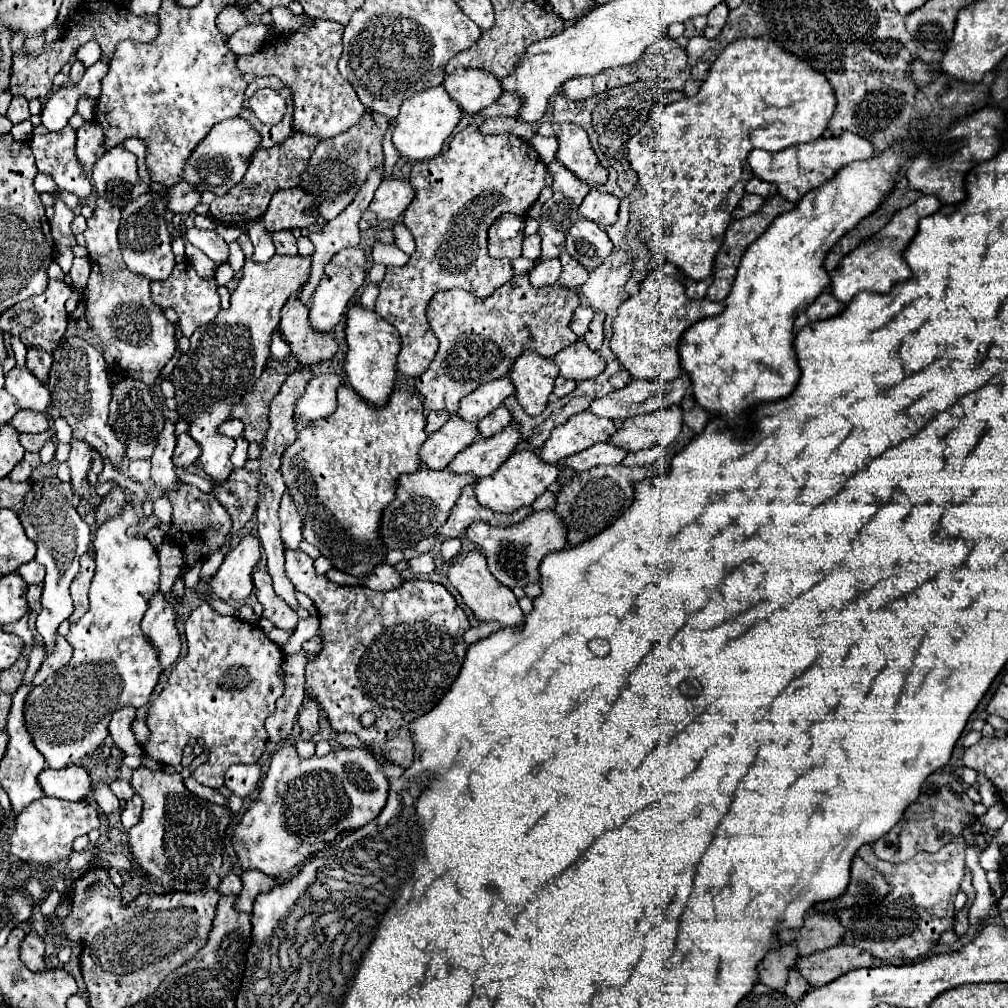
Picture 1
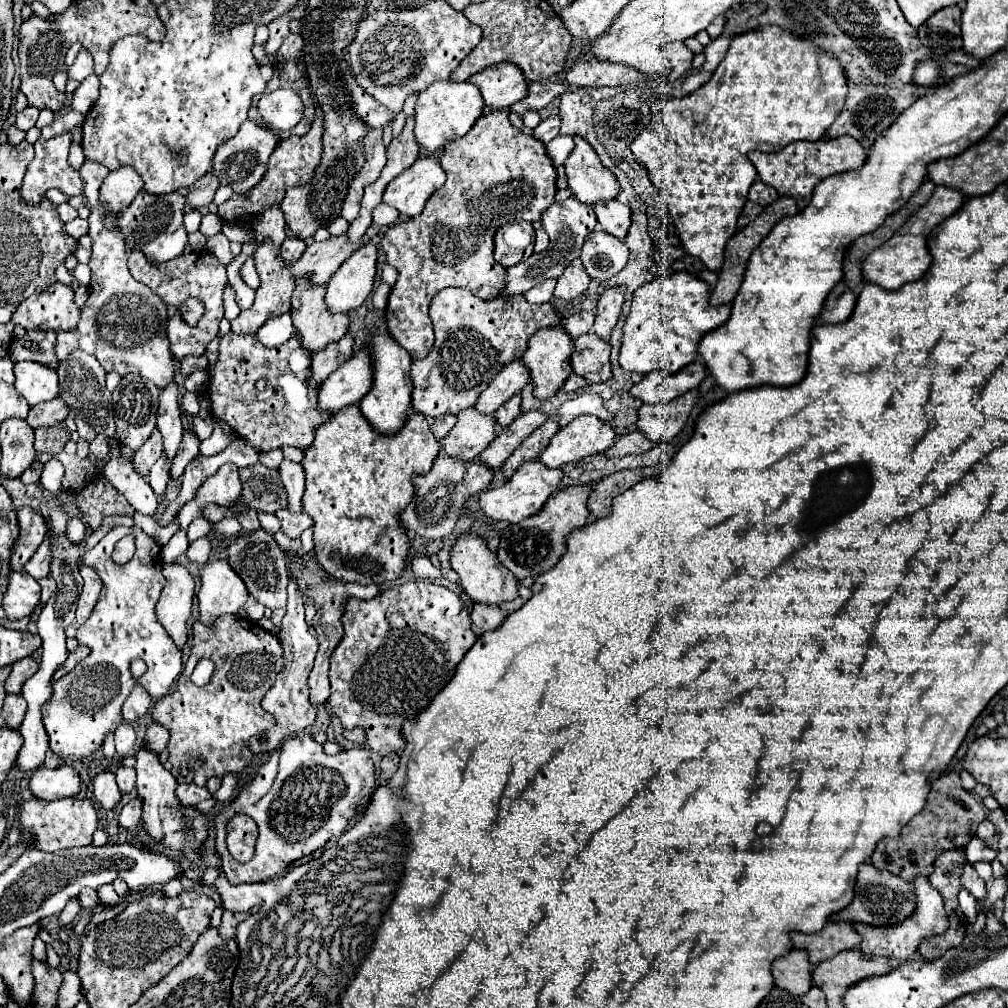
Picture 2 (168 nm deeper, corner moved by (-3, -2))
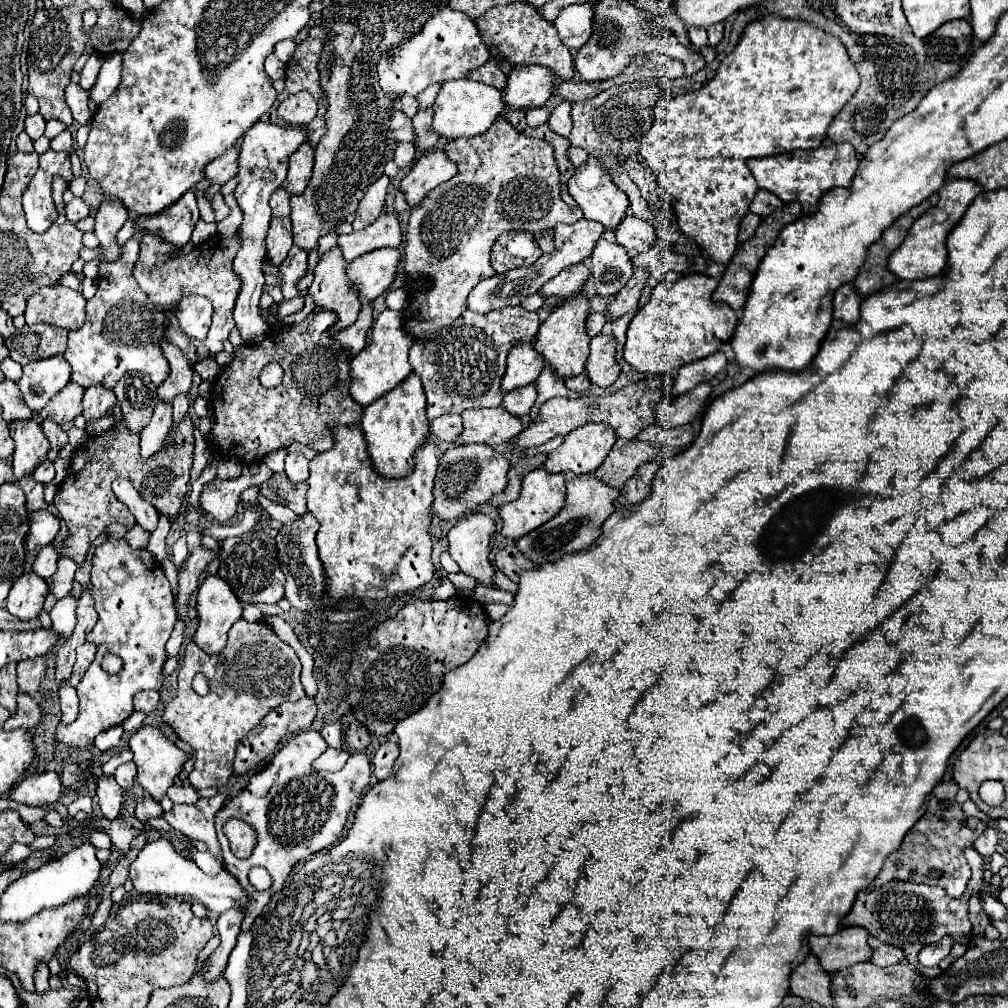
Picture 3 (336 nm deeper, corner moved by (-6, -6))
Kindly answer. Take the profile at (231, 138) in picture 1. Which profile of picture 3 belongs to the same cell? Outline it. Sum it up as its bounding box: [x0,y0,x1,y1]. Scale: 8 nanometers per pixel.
[234,122,308,344]

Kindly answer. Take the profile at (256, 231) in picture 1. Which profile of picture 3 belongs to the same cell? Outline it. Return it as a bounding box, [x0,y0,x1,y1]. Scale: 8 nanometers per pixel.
[270,188,290,218]

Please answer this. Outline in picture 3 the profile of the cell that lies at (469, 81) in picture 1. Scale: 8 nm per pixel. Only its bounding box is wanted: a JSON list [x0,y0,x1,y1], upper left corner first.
[502,66,554,110]

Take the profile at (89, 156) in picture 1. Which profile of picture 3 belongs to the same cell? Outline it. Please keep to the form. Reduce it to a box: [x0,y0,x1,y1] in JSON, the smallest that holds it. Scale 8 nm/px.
[64,238,170,388]

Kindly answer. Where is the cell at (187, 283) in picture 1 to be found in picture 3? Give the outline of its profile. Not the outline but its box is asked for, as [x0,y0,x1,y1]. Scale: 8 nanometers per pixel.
[134,232,242,364]

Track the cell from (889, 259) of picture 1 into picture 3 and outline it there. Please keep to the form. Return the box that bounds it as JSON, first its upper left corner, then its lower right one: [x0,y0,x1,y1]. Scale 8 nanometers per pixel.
[888,180,982,280]

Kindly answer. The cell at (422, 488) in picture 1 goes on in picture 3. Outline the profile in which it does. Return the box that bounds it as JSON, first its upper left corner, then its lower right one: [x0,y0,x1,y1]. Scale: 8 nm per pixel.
[432,444,508,520]

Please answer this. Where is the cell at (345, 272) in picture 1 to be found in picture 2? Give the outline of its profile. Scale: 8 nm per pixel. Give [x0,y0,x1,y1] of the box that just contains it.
[325,244,377,314]

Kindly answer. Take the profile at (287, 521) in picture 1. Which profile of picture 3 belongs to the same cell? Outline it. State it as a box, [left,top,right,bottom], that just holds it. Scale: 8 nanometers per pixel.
[286,454,308,482]

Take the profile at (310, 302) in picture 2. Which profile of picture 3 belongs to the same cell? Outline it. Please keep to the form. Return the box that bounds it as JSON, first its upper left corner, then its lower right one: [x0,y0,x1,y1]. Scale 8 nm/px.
[308,246,362,334]

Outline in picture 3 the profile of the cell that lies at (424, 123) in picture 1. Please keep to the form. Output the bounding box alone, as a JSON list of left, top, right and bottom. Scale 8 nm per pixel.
[434,78,506,138]

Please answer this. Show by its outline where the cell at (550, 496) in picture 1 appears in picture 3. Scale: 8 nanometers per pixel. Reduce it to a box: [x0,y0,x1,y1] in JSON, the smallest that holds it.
[594,442,658,488]

